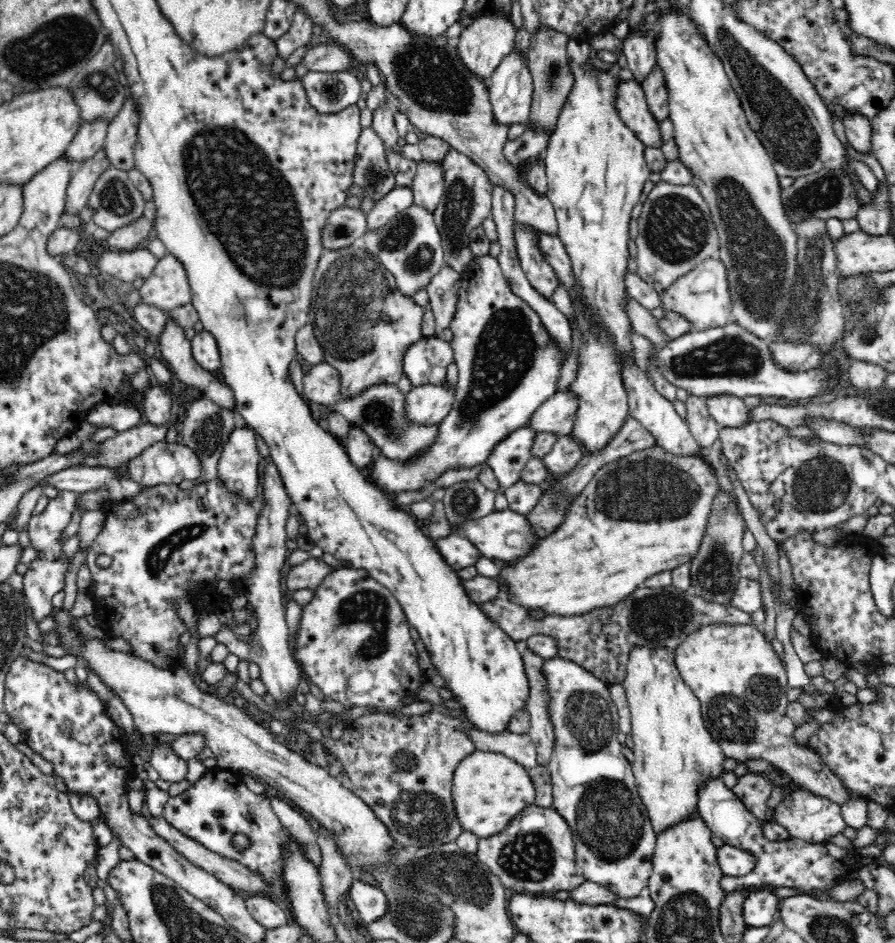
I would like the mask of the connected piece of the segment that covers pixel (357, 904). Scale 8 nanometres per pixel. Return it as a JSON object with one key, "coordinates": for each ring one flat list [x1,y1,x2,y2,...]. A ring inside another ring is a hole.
{"coordinates":[[354,880,346,896,347,902,354,909,356,918,361,923,380,920,388,910,388,899,382,889]]}

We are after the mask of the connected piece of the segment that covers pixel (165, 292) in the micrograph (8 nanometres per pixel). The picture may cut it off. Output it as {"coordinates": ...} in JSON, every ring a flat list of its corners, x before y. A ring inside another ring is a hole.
{"coordinates":[[169,253,159,260,156,270,152,272,152,276,144,280,139,293,140,304,152,306,166,314,191,303,186,270]]}

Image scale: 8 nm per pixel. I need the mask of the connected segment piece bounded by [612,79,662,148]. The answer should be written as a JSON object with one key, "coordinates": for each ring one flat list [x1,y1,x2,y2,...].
{"coordinates":[[632,79,618,80,615,89,616,102,612,105,616,107,618,117,645,146,661,148,662,137,660,137,659,124,648,109,645,92,641,85]]}

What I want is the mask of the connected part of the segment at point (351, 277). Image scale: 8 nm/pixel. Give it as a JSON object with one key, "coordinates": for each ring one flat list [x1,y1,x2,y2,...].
{"coordinates":[[356,246,324,250,315,272,311,311,310,323,322,347,325,363,339,373,342,399,353,399,371,385,396,385,403,376,406,351,424,336,421,331,423,308,417,306,413,298,407,298,397,290,393,275,386,272,372,254,365,253,364,249,356,249]]}

